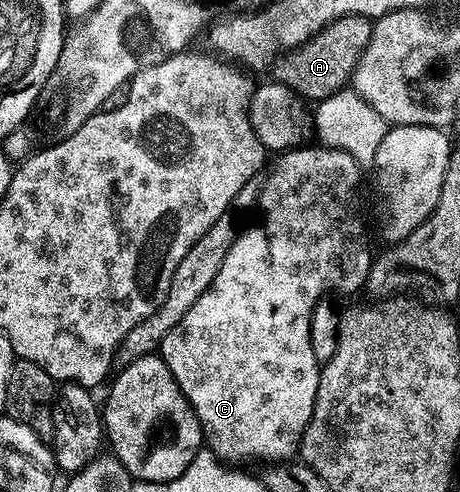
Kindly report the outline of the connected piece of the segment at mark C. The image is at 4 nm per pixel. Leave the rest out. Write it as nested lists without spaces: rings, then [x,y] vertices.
[[[314,145],[315,147],[303,147],[282,152],[278,156],[279,159],[275,163],[275,168],[271,171],[271,176],[262,180],[262,190],[259,192],[259,200],[257,204],[257,212],[259,211],[259,223],[255,223],[252,227],[247,227],[236,234],[233,245],[229,249],[229,253],[225,253],[225,261],[221,261],[221,270],[217,272],[217,277],[213,277],[213,285],[209,285],[209,289],[205,289],[205,293],[201,293],[201,297],[195,304],[189,308],[189,313],[185,313],[185,317],[181,317],[181,321],[177,321],[177,325],[173,325],[173,329],[169,329],[169,333],[165,333],[165,337],[158,344],[158,354],[165,361],[165,365],[169,365],[169,373],[173,373],[173,377],[177,381],[177,385],[181,389],[181,393],[189,401],[189,405],[195,410],[195,415],[199,419],[200,425],[203,427],[206,446],[214,455],[218,455],[224,461],[235,461],[231,459],[267,459],[268,464],[287,461],[298,452],[299,443],[303,439],[305,429],[309,425],[309,417],[313,417],[313,405],[317,397],[317,385],[319,384],[319,373],[321,365],[317,361],[317,357],[313,357],[313,347],[309,341],[309,325],[311,324],[311,311],[320,301],[330,293],[330,291],[340,291],[343,295],[351,295],[355,290],[362,288],[366,284],[369,277],[369,269],[373,262],[373,250],[371,251],[371,235],[367,232],[367,215],[363,212],[363,195],[359,192],[359,186],[363,183],[364,168],[360,167],[357,160],[345,151],[337,148],[326,147],[322,145]]]

